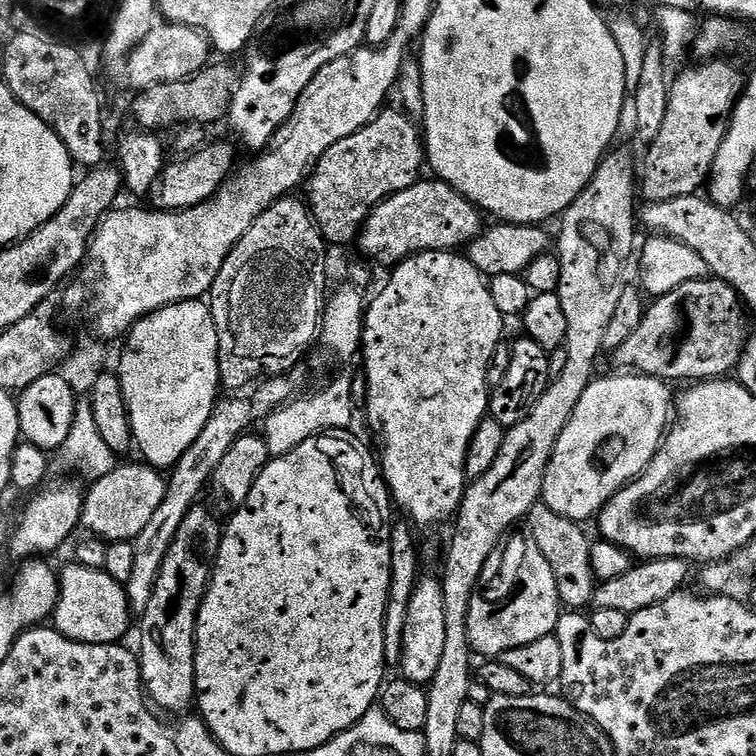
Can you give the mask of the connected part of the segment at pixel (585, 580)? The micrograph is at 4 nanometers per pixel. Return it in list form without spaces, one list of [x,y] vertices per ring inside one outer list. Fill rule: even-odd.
[[[543,502],[535,504],[526,517],[526,525],[532,531],[531,543],[542,550],[542,558],[550,562],[550,570],[554,570],[554,578],[558,582],[558,594],[561,605],[568,610],[584,610],[596,599],[598,579],[592,569],[593,541],[583,532],[581,525],[575,520],[566,518],[554,510],[550,510]]]

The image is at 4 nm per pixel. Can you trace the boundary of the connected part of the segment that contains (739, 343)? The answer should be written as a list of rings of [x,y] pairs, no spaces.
[[[703,278],[694,281],[688,281],[684,285],[680,285],[672,293],[668,293],[665,296],[659,297],[655,301],[656,305],[649,307],[644,313],[644,317],[641,320],[641,325],[638,326],[638,330],[635,330],[632,337],[627,338],[626,342],[616,349],[614,357],[616,357],[617,369],[631,370],[633,373],[642,376],[654,376],[657,380],[665,382],[673,382],[672,380],[692,380],[688,382],[707,382],[715,380],[717,378],[724,378],[729,375],[735,369],[736,365],[740,363],[740,356],[744,353],[744,346],[748,343],[750,335],[750,329],[748,329],[748,320],[744,317],[746,315],[746,308],[741,303],[741,299],[738,293],[736,293],[730,285],[726,282],[715,278]]]

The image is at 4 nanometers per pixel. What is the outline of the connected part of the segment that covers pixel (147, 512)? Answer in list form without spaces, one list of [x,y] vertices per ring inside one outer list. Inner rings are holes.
[[[147,463],[124,464],[113,467],[112,472],[91,481],[84,498],[84,509],[80,515],[80,528],[97,540],[113,544],[124,541],[134,542],[145,530],[154,512],[162,505],[166,489],[164,480],[157,469]]]

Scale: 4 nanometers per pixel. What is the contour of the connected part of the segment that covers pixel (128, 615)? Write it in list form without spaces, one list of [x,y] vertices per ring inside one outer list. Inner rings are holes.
[[[72,562],[59,577],[60,600],[57,602],[54,627],[63,636],[83,644],[114,644],[123,641],[128,623],[134,618],[125,585],[105,570],[87,568]]]

